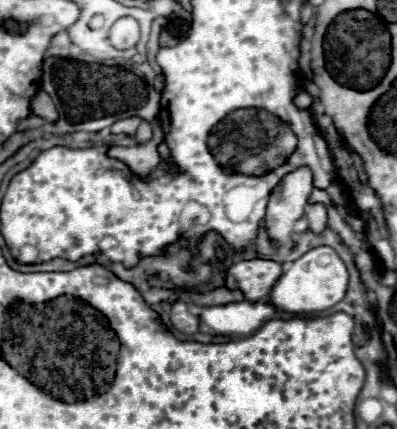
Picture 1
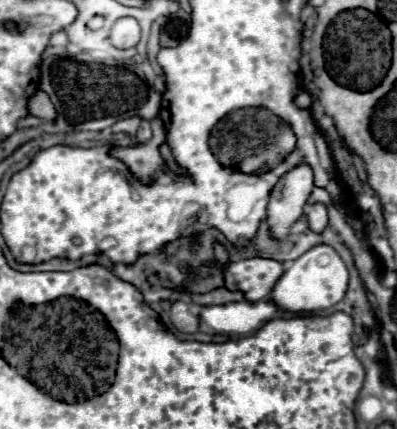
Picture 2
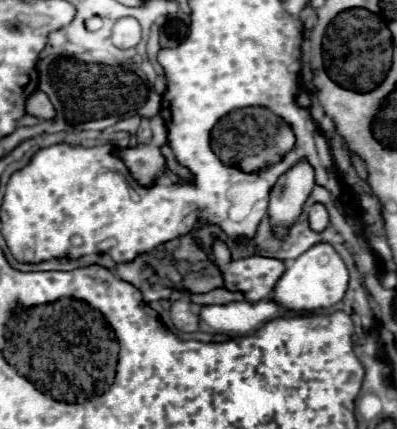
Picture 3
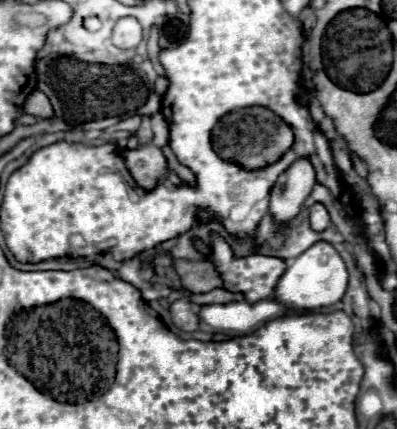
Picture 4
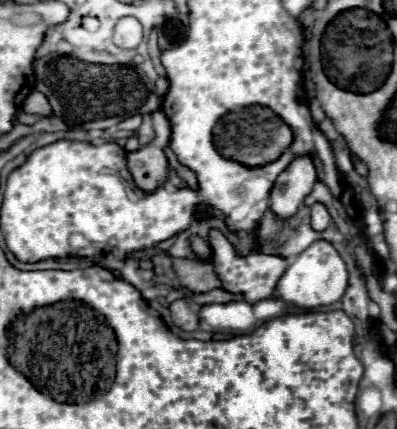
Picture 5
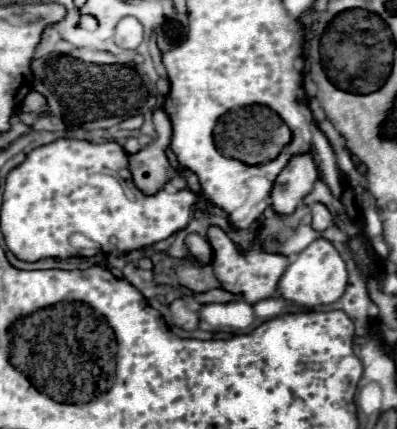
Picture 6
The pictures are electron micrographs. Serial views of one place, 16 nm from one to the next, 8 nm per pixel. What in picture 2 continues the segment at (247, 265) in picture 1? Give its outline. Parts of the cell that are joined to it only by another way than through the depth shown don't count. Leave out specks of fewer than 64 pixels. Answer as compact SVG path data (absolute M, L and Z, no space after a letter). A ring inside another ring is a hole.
M252 258L240 260L226 268L224 282L228 290L240 290L248 302L258 302L270 296L284 266L276 260Z

